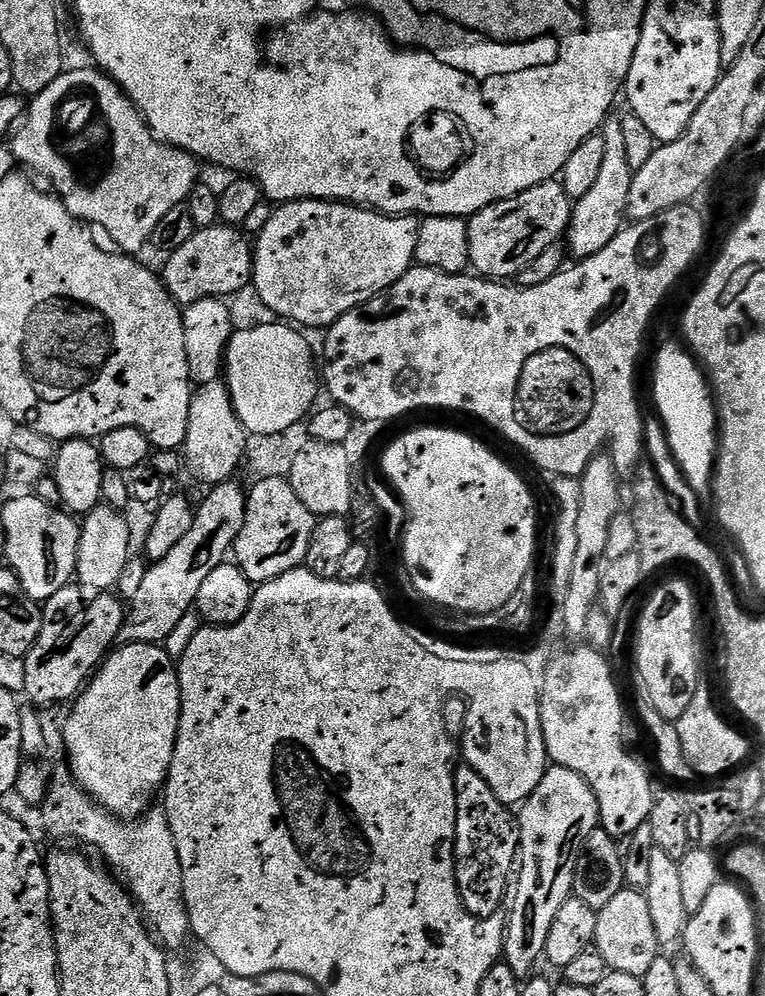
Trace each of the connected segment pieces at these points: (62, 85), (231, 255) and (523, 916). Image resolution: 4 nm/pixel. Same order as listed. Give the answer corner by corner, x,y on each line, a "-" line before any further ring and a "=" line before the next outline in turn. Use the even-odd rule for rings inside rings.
92,66
61,72
58,78
54,78
54,82
50,82
50,86
46,86
46,90
31,97
22,117
22,123
19,125
18,134
11,137
11,144
13,154
25,164
23,165
25,169
36,167
42,175
49,176
56,183
55,191
72,211
73,217
89,225
97,224
98,227
105,228
109,238
120,247
117,249
128,254
136,254
144,243
149,243
158,222
162,222
162,218
166,218
170,210
181,207
187,201
192,188
198,183
199,176
196,175
201,168
196,157
189,152
184,152
180,148
171,148
169,144
163,144
156,139
152,129
123,88
111,75
-
103,116
109,130
112,131
112,165
109,166
105,176
104,160
98,153
76,152
68,160
63,146
56,144
56,140
70,135
72,128
76,132
84,132
88,124
92,124
88,128
90,135
102,135
104,124
100,119
=
217,222
210,228
197,228
182,246
171,249
162,279
176,303
187,306
211,296
227,298
252,283
253,245
239,227
=
559,766
549,767
547,774
538,782
538,790
530,794
518,809
520,822
520,849
518,853
518,875
514,880
514,890
511,893
512,913
506,916
504,929
503,963
510,965
517,974
523,973
523,968
532,968
544,956
546,934
550,934
550,926
554,926
554,918
558,910
562,910
562,902
566,902
573,895
572,883
576,859
580,856
580,849
584,847
586,838
595,829
601,827
600,807
596,801
594,790
574,770

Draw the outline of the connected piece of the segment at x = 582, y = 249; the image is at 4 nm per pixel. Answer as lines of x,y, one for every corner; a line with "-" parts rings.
616,118
605,120
602,135
606,151
602,157
598,182
594,182
594,187
589,193
582,194
582,198
573,203
572,217
568,223
566,252
576,262
598,254
598,250
605,248
626,224
626,210
634,170
630,166
630,161
626,159
626,137
622,134
620,120

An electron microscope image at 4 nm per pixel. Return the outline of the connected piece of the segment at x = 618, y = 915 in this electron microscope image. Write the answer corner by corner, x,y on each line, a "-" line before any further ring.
626,886
597,911
594,950
602,954
611,971
642,978
646,970
650,970
650,965
662,955
662,946
658,942
658,934
654,934
650,902
646,902
643,891

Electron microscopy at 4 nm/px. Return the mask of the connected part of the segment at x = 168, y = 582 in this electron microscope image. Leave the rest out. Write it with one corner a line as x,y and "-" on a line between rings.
235,479
225,484
213,484
207,489
204,501
195,505
192,525
189,532
166,554
166,558
155,561
149,567
146,578
142,578
142,587
126,608
124,624
120,627
121,645
158,644
163,645
169,636
185,623
188,611
193,611
198,590
202,582
218,567
225,563
224,556
233,551
238,534
242,534
242,522
246,522
248,497
245,489
236,485

